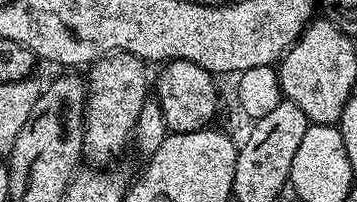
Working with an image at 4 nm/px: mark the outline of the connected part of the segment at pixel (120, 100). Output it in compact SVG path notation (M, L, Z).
M108 53L86 70L83 155L92 166L110 166L107 164L122 155L127 140L136 132L143 105L149 100L147 69L140 57L128 53Z

